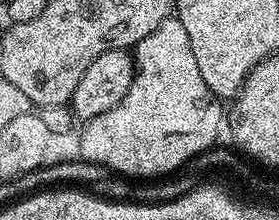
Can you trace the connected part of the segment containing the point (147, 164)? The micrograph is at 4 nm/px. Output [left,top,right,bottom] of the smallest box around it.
[78,19,225,177]

